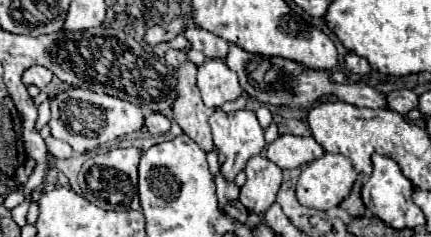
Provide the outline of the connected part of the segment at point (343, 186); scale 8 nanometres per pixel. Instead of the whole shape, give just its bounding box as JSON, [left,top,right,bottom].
[297,154,357,210]

